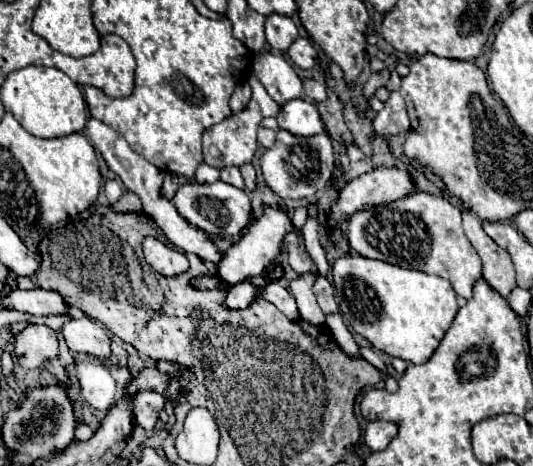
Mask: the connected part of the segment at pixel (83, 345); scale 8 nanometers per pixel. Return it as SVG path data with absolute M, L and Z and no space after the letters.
M92 318L66 322L62 326L62 338L72 352L92 354L98 358L110 356L110 338L106 334L106 328Z

